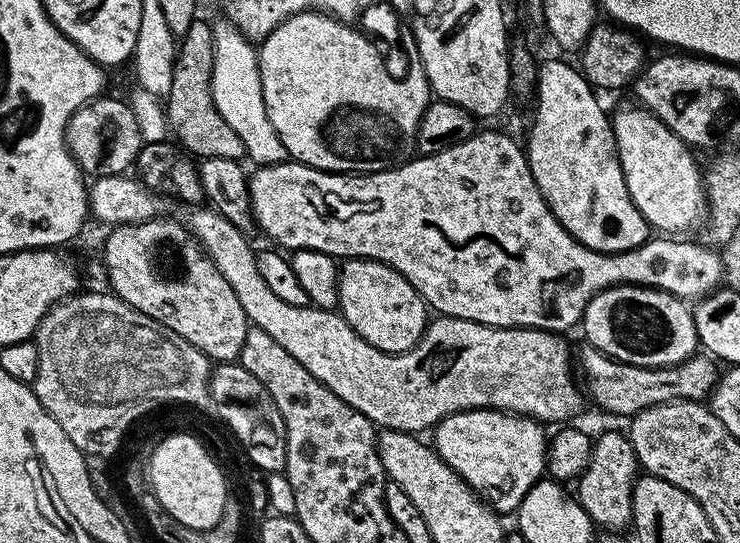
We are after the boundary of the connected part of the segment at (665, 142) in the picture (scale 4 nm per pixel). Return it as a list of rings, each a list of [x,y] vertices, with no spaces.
[[[643,106],[636,108],[620,108],[611,113],[610,119],[620,165],[626,178],[626,190],[630,190],[630,198],[634,206],[646,218],[646,222],[660,234],[684,234],[687,228],[701,223],[706,216],[706,197],[704,195],[704,181],[702,168],[696,165],[693,149],[675,134],[661,120]]]

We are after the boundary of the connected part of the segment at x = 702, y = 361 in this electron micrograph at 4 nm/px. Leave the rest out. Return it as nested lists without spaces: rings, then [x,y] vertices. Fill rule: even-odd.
[[[584,346],[584,349],[578,352],[578,368],[579,371],[580,368],[584,371],[583,383],[591,403],[593,400],[610,415],[625,418],[637,416],[644,408],[665,404],[671,400],[707,401],[718,379],[717,361],[707,354],[697,354],[681,364],[672,364],[669,368],[643,368],[616,360],[597,348]]]

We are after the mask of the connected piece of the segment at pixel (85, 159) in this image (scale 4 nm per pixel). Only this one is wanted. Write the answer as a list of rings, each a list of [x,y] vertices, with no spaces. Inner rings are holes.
[[[101,94],[88,104],[83,104],[72,115],[64,131],[64,140],[76,159],[76,165],[92,178],[125,175],[135,165],[140,149],[145,145],[142,134],[138,134],[134,110],[123,99],[115,100],[108,95]]]

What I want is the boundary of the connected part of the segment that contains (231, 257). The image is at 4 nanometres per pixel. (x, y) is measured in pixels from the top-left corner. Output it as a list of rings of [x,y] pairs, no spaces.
[[[193,208],[196,209],[186,217],[188,229],[200,241],[214,266],[218,266],[222,278],[230,282],[230,290],[234,290],[249,325],[266,330],[266,334],[270,334],[270,338],[274,338],[274,342],[278,342],[278,346],[282,346],[286,354],[294,354],[294,358],[305,366],[306,370],[310,370],[314,378],[334,390],[334,394],[338,394],[342,402],[354,406],[354,410],[363,414],[377,429],[389,428],[399,432],[424,434],[428,427],[429,431],[450,414],[458,414],[471,408],[497,408],[499,412],[531,416],[532,419],[551,426],[571,421],[568,419],[579,414],[584,400],[586,404],[581,385],[578,380],[576,385],[576,380],[572,377],[574,352],[568,349],[563,335],[544,332],[540,328],[495,328],[462,318],[437,315],[410,350],[395,354],[383,352],[363,340],[347,324],[339,311],[315,306],[299,308],[282,302],[282,298],[277,298],[271,292],[270,286],[262,282],[262,274],[258,274],[256,252],[244,237],[247,235],[215,208]]]

